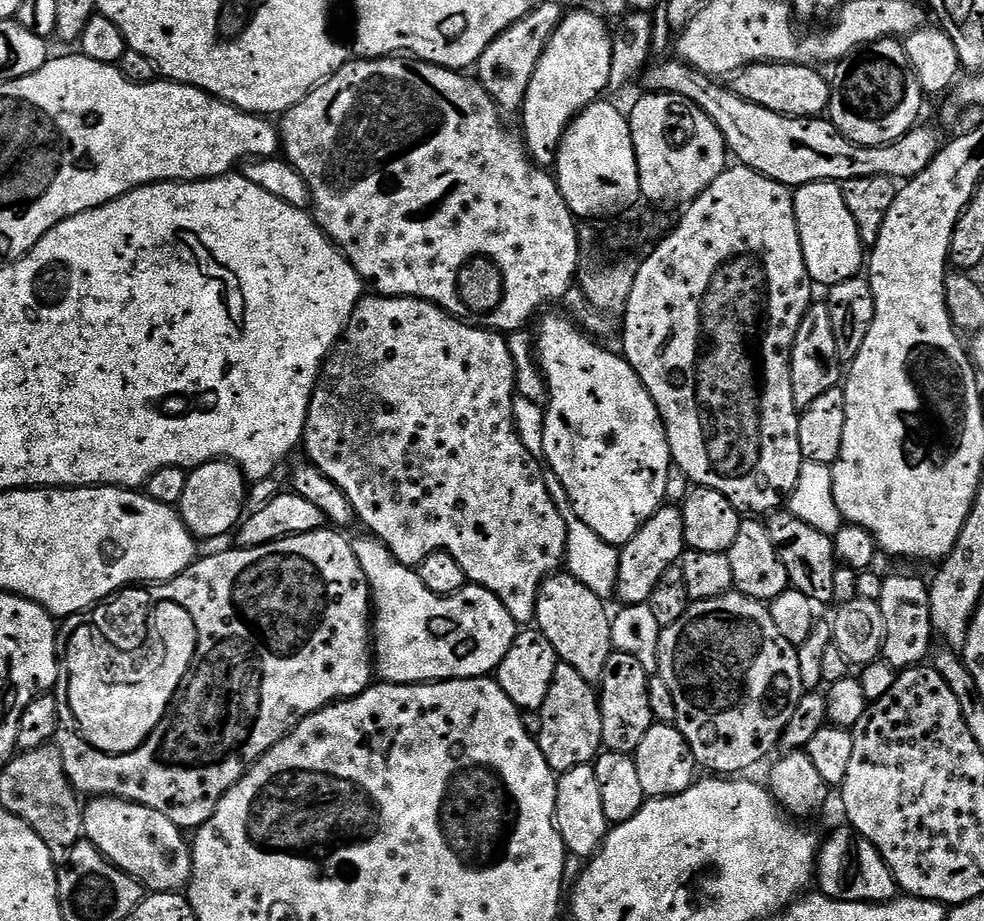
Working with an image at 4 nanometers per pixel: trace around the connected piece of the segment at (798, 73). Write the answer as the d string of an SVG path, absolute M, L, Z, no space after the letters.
M751 64L731 77L730 87L746 102L774 110L774 114L820 118L827 113L832 100L832 85L820 72L823 71L806 64Z

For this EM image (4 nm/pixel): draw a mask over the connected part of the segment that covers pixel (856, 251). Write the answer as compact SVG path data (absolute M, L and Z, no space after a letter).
M831 180L803 184L795 189L794 206L808 279L813 285L831 286L861 275L866 264L866 245L858 234L850 206L844 201L843 187Z

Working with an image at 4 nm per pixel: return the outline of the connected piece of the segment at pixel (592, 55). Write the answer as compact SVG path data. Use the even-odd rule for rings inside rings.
M569 11L565 15L534 70L534 78L530 78L522 109L522 139L537 165L555 165L564 132L572 119L609 91L612 33L609 25L604 25L605 17L592 12Z

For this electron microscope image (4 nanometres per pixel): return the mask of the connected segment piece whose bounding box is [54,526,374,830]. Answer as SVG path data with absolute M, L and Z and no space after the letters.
M325 526L316 532L287 536L257 548L233 546L229 552L216 552L213 556L201 555L186 570L182 570L182 574L157 583L154 588L155 599L177 603L183 610L188 611L194 620L197 644L192 664L172 699L170 710L162 717L160 724L150 733L144 744L120 756L114 756L111 752L99 752L93 744L88 743L80 735L76 719L68 705L67 687L60 686L55 689L60 728L56 731L54 743L62 750L62 766L66 770L66 778L77 793L84 798L117 796L119 800L150 806L150 810L158 810L158 814L166 814L166 818L170 818L170 822L177 824L181 830L201 828L214 814L220 799L244 777L244 773L261 756L265 756L275 744L282 742L282 738L289 736L307 716L322 710L327 704L335 704L337 700L349 700L351 696L365 692L374 680L374 648L370 643L370 589L366 574L352 549L352 540L344 535L343 531Z

